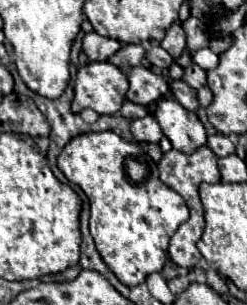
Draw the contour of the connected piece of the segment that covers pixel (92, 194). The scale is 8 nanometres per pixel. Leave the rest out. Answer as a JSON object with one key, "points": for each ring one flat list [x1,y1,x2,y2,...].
{"points":[[101,131,101,133,83,133,73,137,65,149,59,155,59,169,63,175,77,183,83,193,89,197,91,203,91,235,95,239,97,251,101,253,107,267,115,273,115,277,127,285,135,287,147,279,147,275,161,271,167,261,167,247,173,233,179,229,181,223,189,219,189,209,181,195,177,195,173,189,169,189,159,179,157,165,151,157,147,157,139,145,129,143,115,135,113,131]]}

